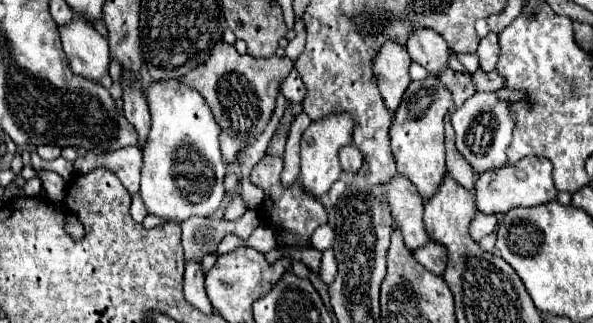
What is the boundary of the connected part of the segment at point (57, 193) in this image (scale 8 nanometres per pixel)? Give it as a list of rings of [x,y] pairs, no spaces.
[[[36,171],[37,177],[42,181],[43,189],[48,193],[48,198],[52,202],[62,201],[65,196],[65,181],[53,171]]]

